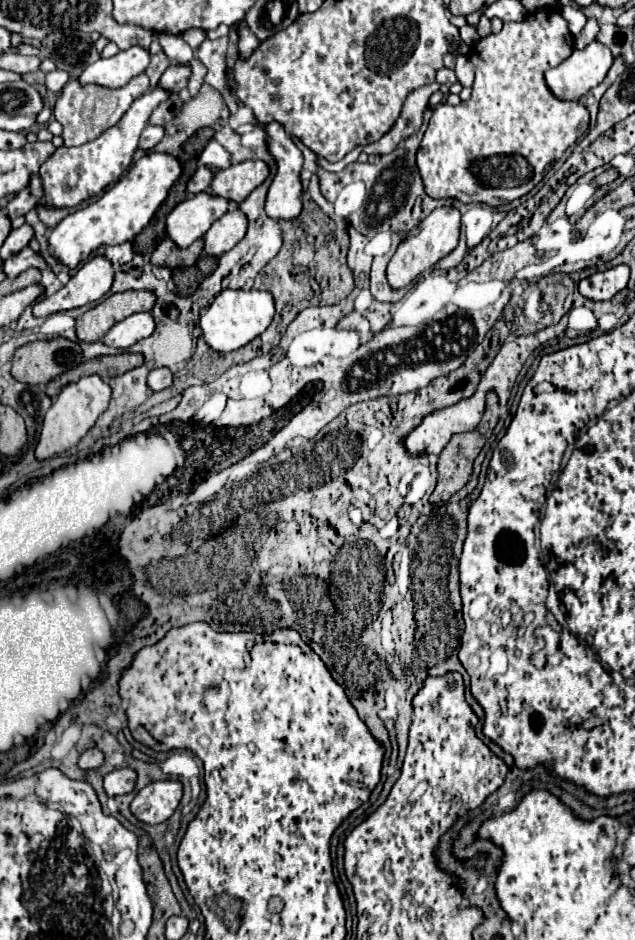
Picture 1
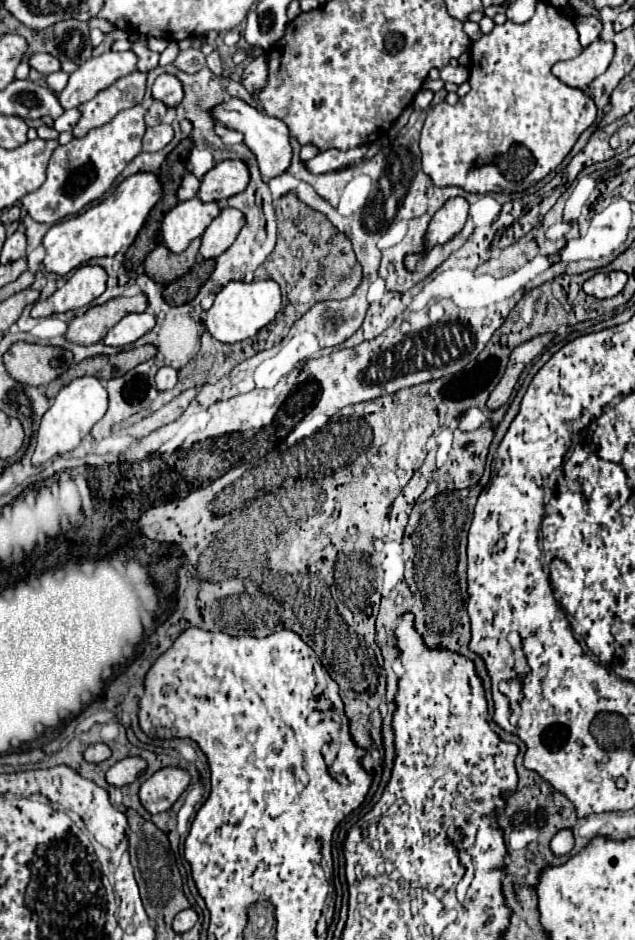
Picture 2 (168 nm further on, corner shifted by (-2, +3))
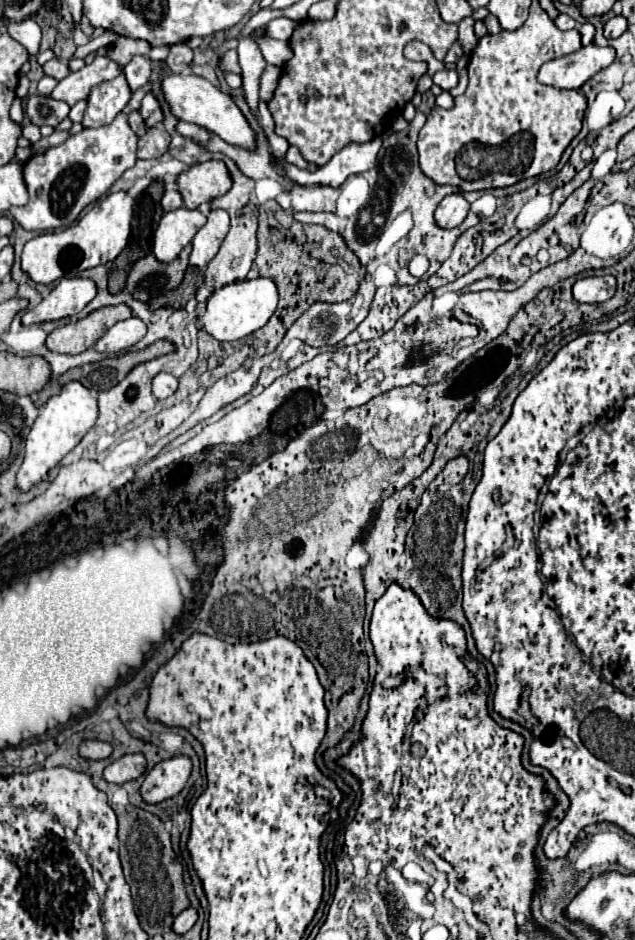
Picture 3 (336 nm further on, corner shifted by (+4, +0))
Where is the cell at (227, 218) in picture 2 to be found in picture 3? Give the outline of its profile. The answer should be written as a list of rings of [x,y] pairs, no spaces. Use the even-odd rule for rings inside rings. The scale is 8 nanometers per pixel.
[[[212,210],[208,214],[206,224],[196,232],[192,240],[192,254],[190,254],[190,266],[204,268],[218,252],[224,236],[230,228],[230,216],[224,210]]]

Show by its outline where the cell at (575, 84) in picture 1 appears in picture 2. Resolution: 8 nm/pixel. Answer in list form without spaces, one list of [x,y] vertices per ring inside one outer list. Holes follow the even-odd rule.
[[[596,39],[578,57],[556,63],[552,67],[552,73],[562,83],[576,89],[584,89],[608,69],[608,65],[612,63],[612,55],[614,55],[614,43]]]

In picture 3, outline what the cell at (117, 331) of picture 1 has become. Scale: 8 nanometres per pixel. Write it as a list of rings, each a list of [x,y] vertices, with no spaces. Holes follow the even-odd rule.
[[[132,316],[128,320],[114,324],[94,344],[94,350],[104,352],[104,354],[120,354],[120,352],[126,352],[126,348],[132,348],[144,334],[146,334],[146,324],[140,318]]]

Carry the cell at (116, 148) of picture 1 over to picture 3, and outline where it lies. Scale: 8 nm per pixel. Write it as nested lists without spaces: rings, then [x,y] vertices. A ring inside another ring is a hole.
[[[120,112],[112,124],[100,128],[84,128],[70,136],[64,144],[42,154],[34,154],[24,164],[24,182],[30,194],[26,206],[12,206],[10,216],[24,230],[58,230],[66,228],[80,212],[104,196],[110,186],[136,162],[138,136],[128,128],[128,116]]]

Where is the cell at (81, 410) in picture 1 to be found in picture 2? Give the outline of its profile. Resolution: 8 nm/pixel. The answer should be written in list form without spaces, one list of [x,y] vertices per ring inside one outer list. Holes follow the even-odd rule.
[[[78,377],[70,381],[54,399],[52,407],[44,413],[38,435],[36,435],[36,451],[32,455],[34,465],[42,465],[56,455],[68,453],[80,445],[80,441],[90,433],[94,423],[104,417],[108,409],[108,393],[96,377]]]

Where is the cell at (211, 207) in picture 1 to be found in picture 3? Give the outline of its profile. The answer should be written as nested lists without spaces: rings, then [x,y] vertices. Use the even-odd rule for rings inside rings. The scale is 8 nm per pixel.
[[[178,208],[166,212],[154,232],[154,256],[158,262],[172,262],[180,250],[192,242],[194,234],[206,224],[206,216],[200,210]]]

